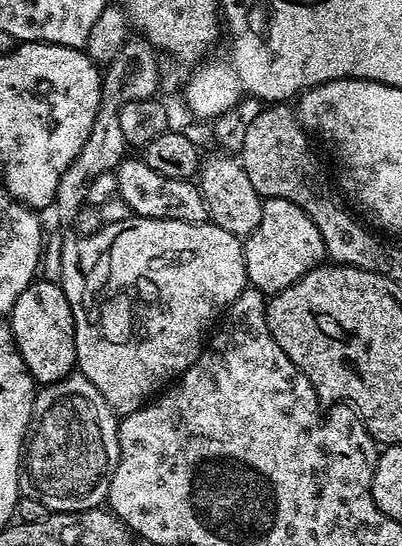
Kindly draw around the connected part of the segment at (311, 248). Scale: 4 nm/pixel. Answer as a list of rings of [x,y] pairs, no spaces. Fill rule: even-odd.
[[[267,198],[261,203],[259,228],[244,239],[245,271],[249,277],[248,285],[260,290],[266,296],[278,294],[295,284],[308,270],[322,265],[326,261],[325,241],[319,236],[319,228],[291,200]]]

